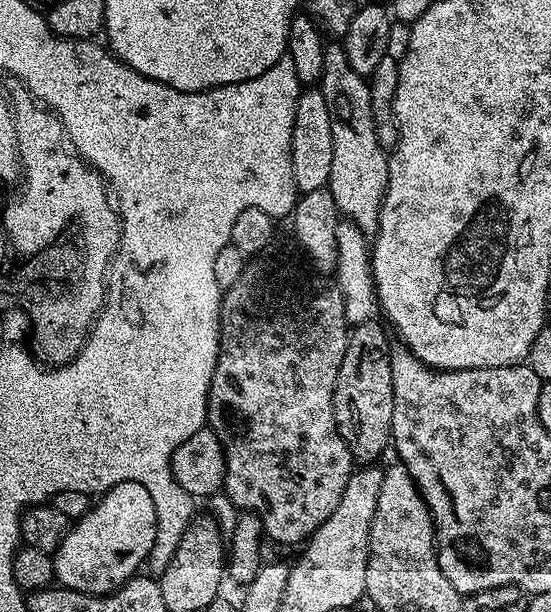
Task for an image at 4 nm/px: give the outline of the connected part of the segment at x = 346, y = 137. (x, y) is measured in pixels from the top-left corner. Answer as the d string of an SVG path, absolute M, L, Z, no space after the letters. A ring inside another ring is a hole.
M341 42L326 43L320 89L324 93L324 101L328 101L328 117L332 117L332 173L328 188L338 206L338 214L343 220L357 225L367 237L377 236L382 202L386 196L386 186L390 176L390 160L380 141L376 141L376 121L372 117L372 93L367 76L352 69L348 53Z

